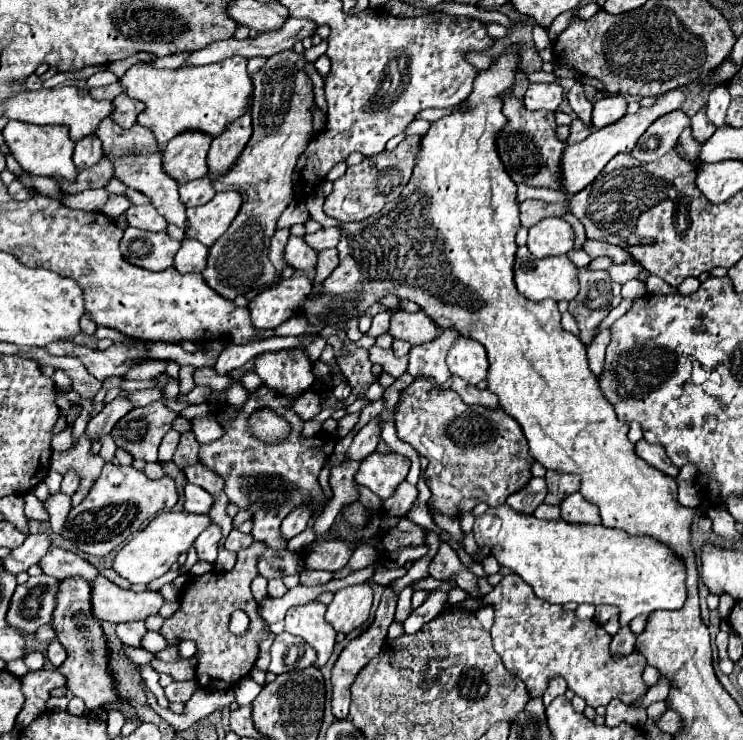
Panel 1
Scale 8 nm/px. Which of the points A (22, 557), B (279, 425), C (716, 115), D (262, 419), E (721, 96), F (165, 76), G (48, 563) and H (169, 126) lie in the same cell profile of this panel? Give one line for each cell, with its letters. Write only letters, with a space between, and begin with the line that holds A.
A
B D
C E
F H
G

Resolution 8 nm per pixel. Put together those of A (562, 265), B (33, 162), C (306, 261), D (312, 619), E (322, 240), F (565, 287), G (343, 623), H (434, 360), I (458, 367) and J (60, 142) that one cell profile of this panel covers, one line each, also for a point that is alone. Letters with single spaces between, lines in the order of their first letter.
A F
B J
C
D
E
G
H
I

